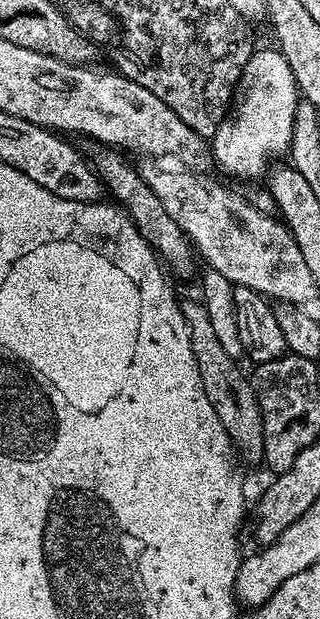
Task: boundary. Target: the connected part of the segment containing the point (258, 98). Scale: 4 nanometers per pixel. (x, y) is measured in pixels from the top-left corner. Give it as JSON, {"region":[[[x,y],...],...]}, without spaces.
{"region":[[[270,47],[255,50],[248,65],[244,65],[234,89],[234,102],[212,140],[213,160],[238,179],[265,176],[272,161],[289,152],[292,141],[300,92],[296,77],[292,77],[292,65],[288,65],[281,51]]]}

